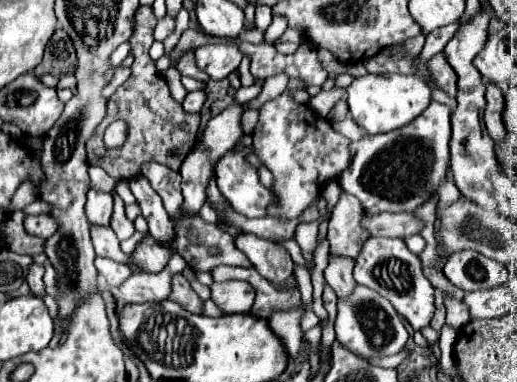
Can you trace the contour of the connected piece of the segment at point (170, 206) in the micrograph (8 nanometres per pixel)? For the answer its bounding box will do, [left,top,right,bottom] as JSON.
[142,162,182,216]

